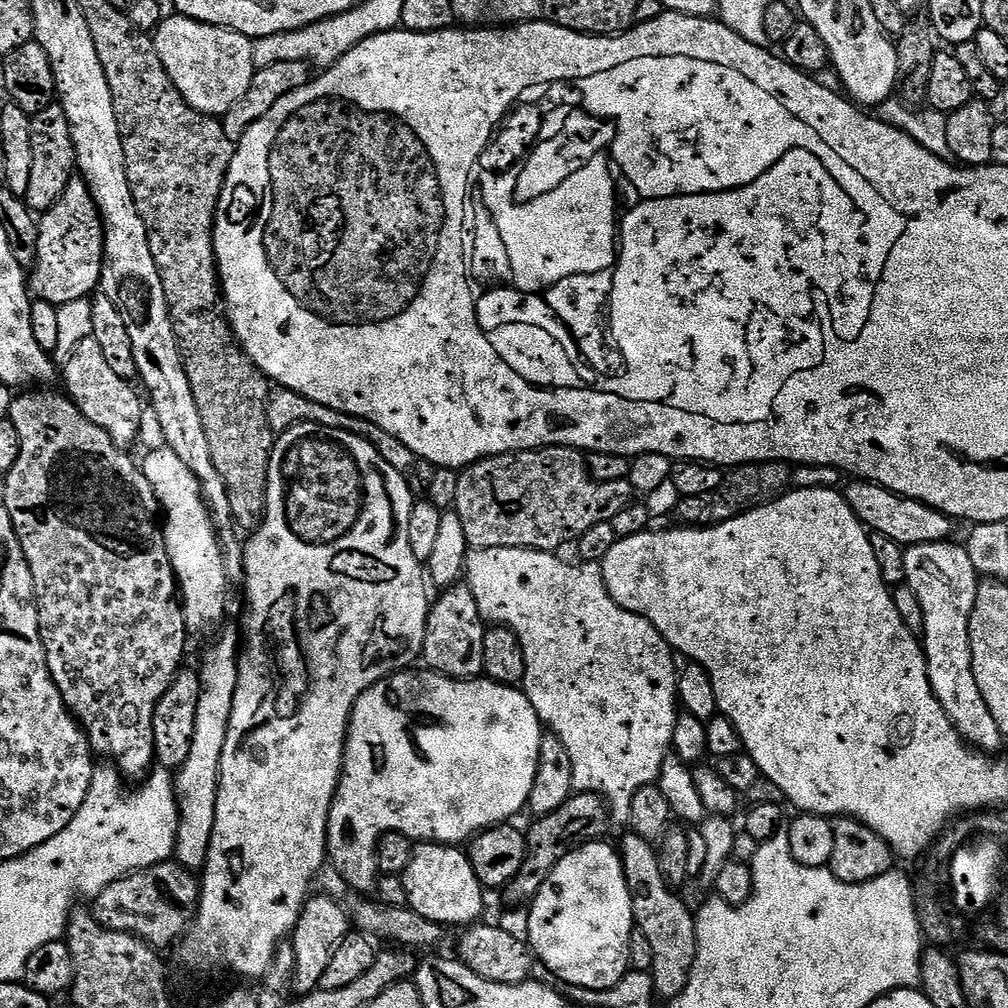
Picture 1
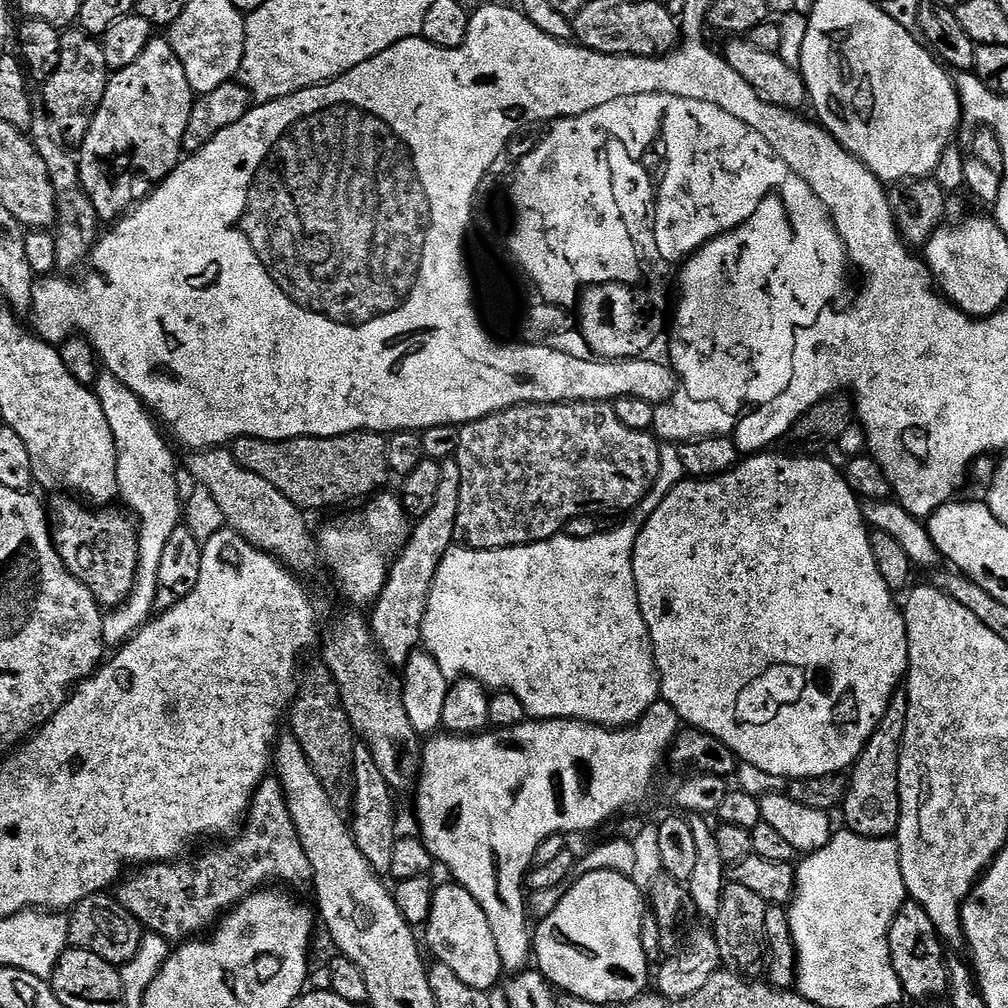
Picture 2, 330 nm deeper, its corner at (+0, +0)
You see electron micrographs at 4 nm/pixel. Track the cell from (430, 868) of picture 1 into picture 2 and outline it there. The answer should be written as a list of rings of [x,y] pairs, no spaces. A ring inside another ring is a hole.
[[[447,883],[437,887],[430,906],[430,918],[426,925],[428,948],[436,955],[435,959],[450,966],[450,970],[454,970],[454,974],[458,974],[466,986],[491,993],[492,987],[501,983],[500,971],[505,971],[506,966],[500,957],[498,942],[494,942],[494,934],[490,934],[486,910],[482,910],[482,906],[478,906],[475,898],[460,884]]]

